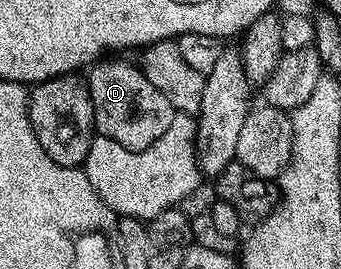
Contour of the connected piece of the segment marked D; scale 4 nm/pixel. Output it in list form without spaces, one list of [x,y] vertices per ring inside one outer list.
[[[99,60],[88,70],[88,85],[97,133],[104,138],[115,138],[129,150],[148,148],[157,138],[164,136],[164,132],[168,132],[168,124],[172,124],[176,113],[175,108],[168,96],[164,96],[164,92],[156,88],[156,84],[152,84],[152,80],[148,80],[148,76],[144,76],[144,72],[135,63],[133,66],[130,62],[106,61],[110,60]]]

